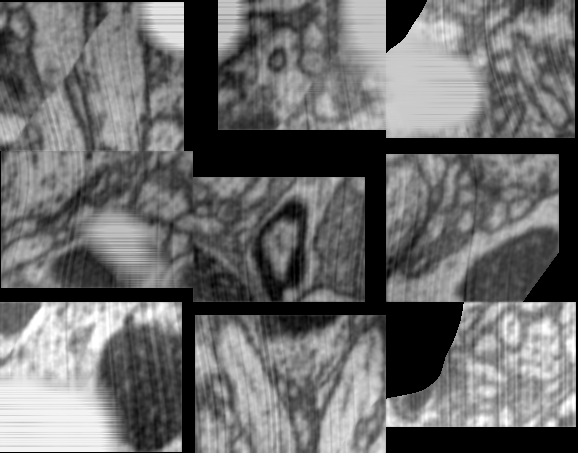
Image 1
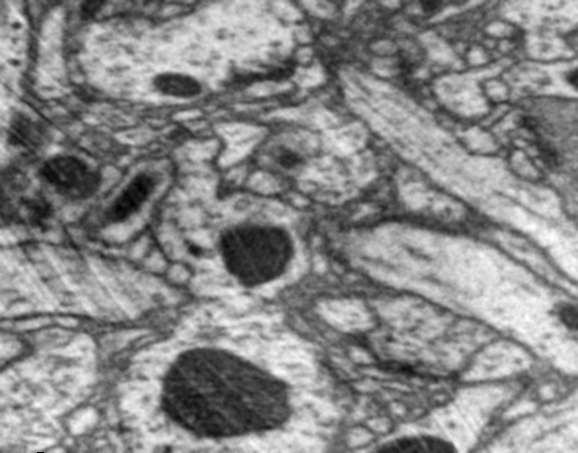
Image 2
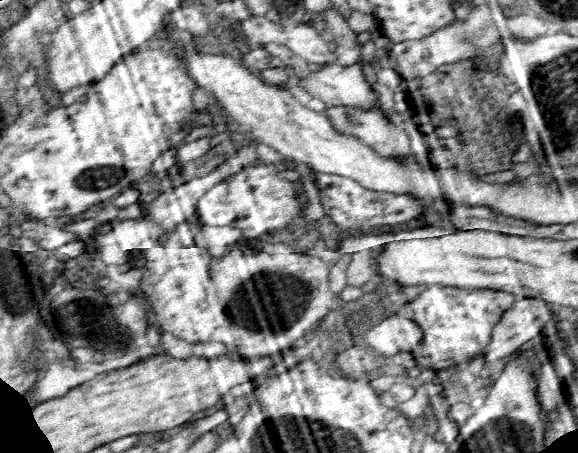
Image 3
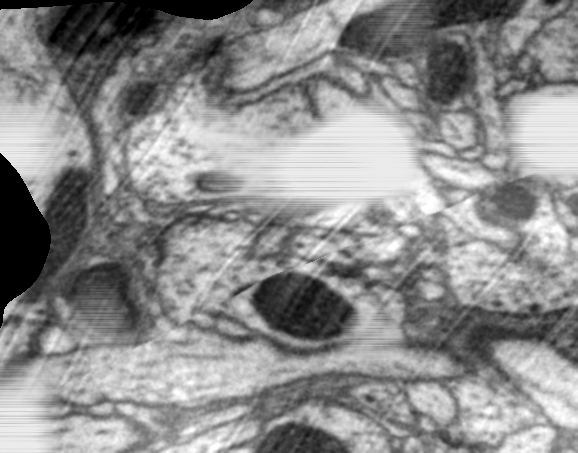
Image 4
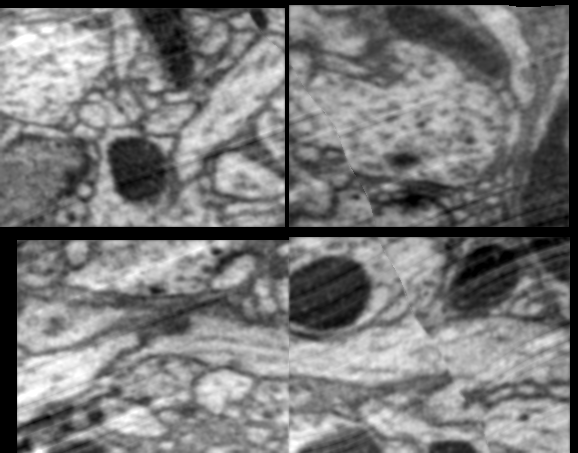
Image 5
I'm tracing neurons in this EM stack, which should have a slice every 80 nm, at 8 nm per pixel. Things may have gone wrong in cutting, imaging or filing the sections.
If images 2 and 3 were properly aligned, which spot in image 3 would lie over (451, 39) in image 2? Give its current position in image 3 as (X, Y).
(316, 36)

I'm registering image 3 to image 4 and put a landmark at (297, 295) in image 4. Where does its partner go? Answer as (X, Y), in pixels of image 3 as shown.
(264, 287)

